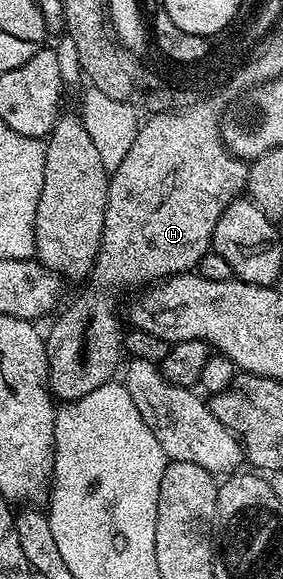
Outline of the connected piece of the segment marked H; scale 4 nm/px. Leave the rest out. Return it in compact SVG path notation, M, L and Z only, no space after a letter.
M162 110L157 114L138 127L131 150L127 150L123 162L119 162L110 175L101 249L87 280L89 289L74 304L67 305L65 309L62 307L61 317L47 331L45 349L49 363L49 390L58 401L78 400L83 398L83 394L91 394L91 390L99 390L99 386L114 379L113 371L117 363L118 368L122 363L123 329L117 317L117 300L113 296L128 288L144 290L171 276L193 272L211 250L213 231L219 218L230 202L246 191L249 178L246 161L221 152L213 132L213 122L208 120L207 115L187 116Z

